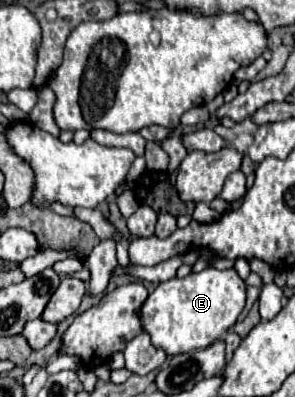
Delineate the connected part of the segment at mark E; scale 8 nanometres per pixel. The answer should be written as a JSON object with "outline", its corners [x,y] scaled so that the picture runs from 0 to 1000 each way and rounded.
{"outline":[[[702,673],[681,688],[539,713],[539,723],[485,763],[471,793],[485,829],[512,844],[512,864],[553,879],[566,894],[607,894],[688,879],[749,854],[763,834],[797,819],[824,773],[831,708],[803,693],[803,683],[742,683],[729,673]]]}

